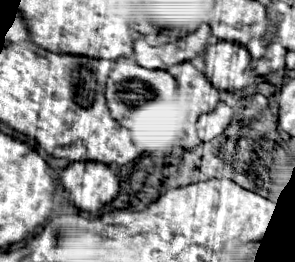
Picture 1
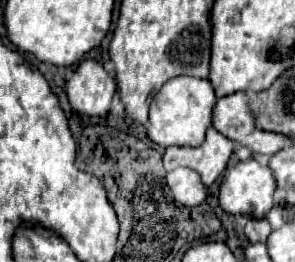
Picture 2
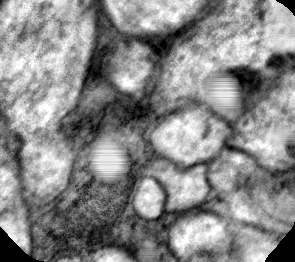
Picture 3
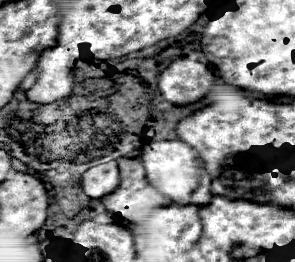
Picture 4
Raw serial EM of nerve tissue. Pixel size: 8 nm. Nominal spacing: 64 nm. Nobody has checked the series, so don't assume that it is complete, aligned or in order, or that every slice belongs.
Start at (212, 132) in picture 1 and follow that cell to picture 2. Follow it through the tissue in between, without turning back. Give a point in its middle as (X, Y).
(188, 190)

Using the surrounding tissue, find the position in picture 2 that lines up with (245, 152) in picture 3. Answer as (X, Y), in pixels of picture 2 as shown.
(239, 91)

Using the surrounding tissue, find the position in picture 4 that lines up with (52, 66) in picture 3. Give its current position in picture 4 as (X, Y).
(130, 17)

